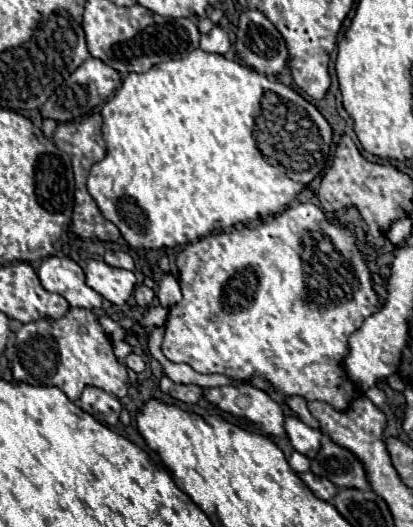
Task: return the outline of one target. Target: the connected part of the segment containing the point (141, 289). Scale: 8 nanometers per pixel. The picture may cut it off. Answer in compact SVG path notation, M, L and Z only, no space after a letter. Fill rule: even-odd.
M138 286L136 292L134 292L134 298L136 298L136 304L146 310L146 308L150 308L152 302L154 302L154 292L152 292L150 288L146 288L146 286Z

